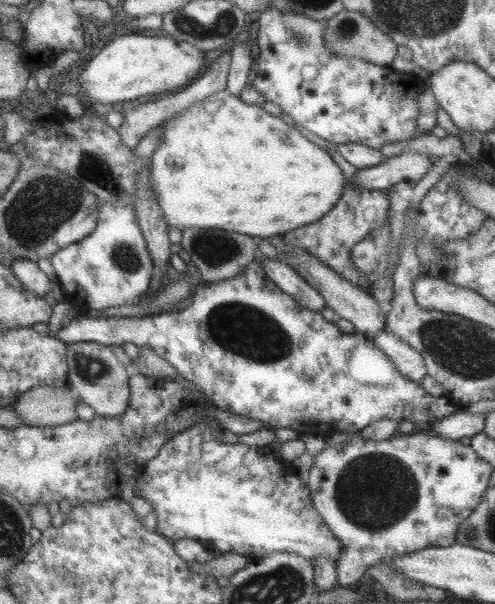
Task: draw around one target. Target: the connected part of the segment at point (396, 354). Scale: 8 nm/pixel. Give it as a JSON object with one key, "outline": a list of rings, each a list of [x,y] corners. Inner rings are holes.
{"outline":[[[387,322],[383,329],[382,334],[372,339],[374,345],[388,355],[403,377],[420,383],[427,374],[423,356],[402,340],[398,340],[398,336],[388,330]]]}

